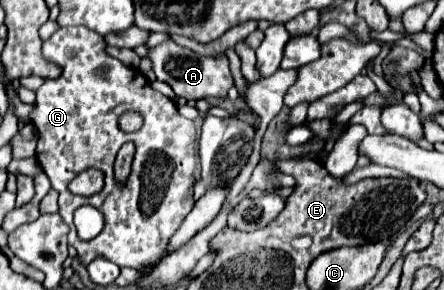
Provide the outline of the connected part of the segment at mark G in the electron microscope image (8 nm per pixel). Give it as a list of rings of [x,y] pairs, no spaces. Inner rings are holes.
[[[84,26],[58,28],[56,34],[44,42],[42,52],[48,60],[60,64],[64,72],[56,80],[44,80],[36,90],[30,122],[38,130],[36,160],[58,192],[58,214],[70,228],[68,244],[76,248],[82,266],[88,266],[96,258],[106,258],[120,268],[134,270],[158,266],[162,256],[168,254],[170,238],[194,206],[192,186],[198,164],[194,122],[182,118],[174,102],[156,92],[140,70],[128,68],[108,56],[102,36]],[[126,110],[136,110],[144,116],[144,126],[138,132],[126,134],[118,128],[118,118]],[[126,142],[136,146],[136,154],[130,176],[124,184],[118,184],[114,178],[114,160],[116,152]],[[88,168],[98,168],[106,174],[102,192],[88,198],[72,194],[68,184]],[[110,194],[112,202],[106,202]],[[86,204],[94,206],[104,216],[102,232],[88,242],[78,238],[72,224],[74,210]]]

